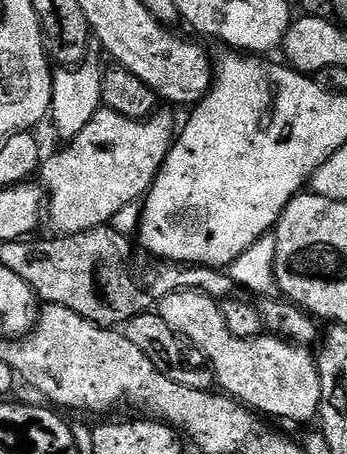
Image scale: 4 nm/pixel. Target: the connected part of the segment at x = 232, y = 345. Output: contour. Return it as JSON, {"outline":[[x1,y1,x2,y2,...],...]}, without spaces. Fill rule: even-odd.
{"outline":[[194,289,167,295,159,303,159,312,171,329,200,351,207,365,209,361,222,385,220,388,234,400,266,418,309,421,318,416,321,376,317,370,317,358,312,352,309,354,306,346,282,341,272,335,251,339,231,335,231,327,227,327,227,321,223,319,220,304]]}

